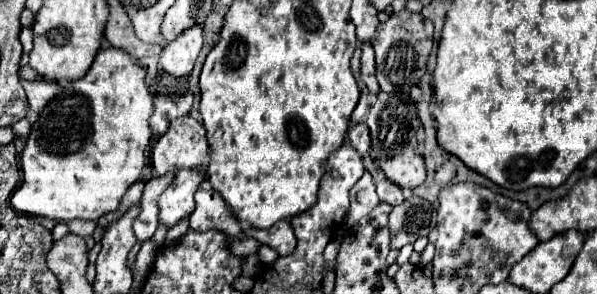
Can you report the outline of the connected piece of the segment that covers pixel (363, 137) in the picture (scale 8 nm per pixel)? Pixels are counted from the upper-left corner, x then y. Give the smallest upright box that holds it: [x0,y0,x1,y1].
[349,122,371,156]

